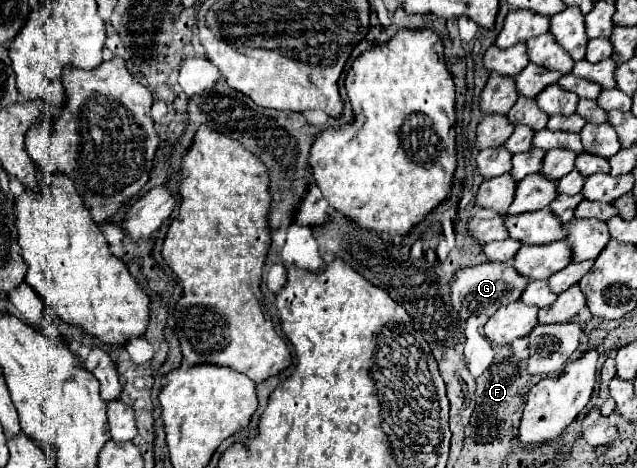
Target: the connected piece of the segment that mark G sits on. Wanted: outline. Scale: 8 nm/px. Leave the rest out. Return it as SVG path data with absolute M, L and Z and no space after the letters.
M481 263L475 267L461 267L455 271L455 281L451 283L451 305L459 313L459 319L465 321L471 315L493 315L499 307L509 305L521 297L521 291L527 287L527 279L517 275L511 263Z

